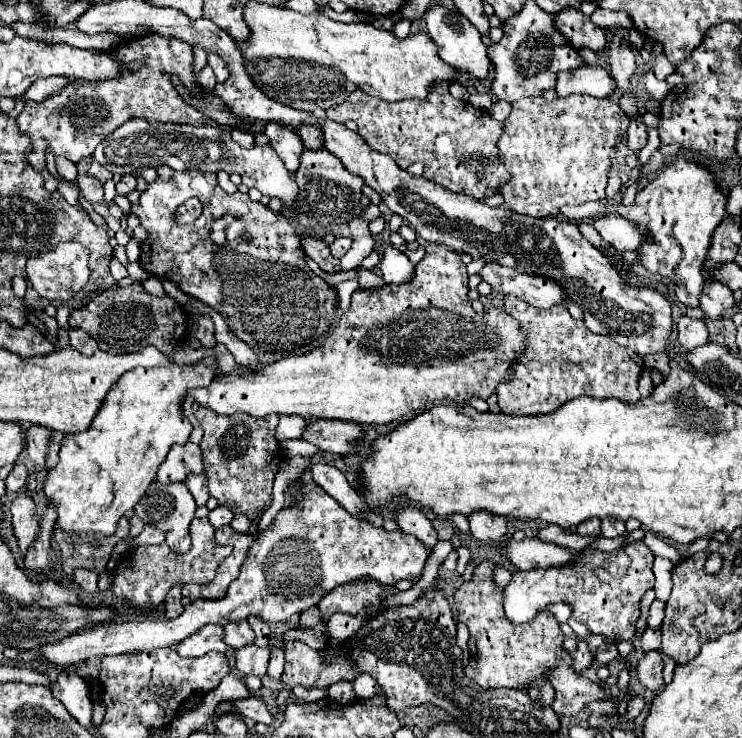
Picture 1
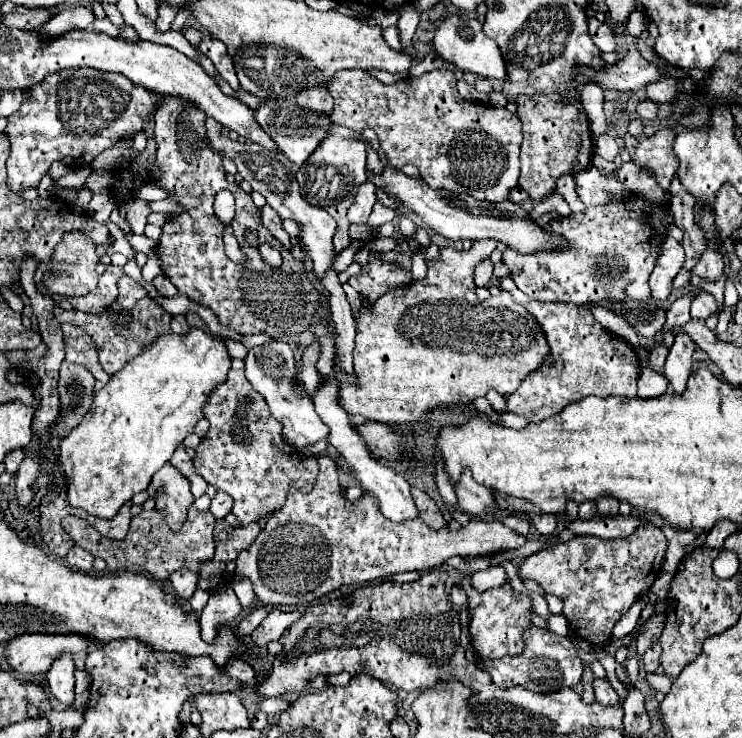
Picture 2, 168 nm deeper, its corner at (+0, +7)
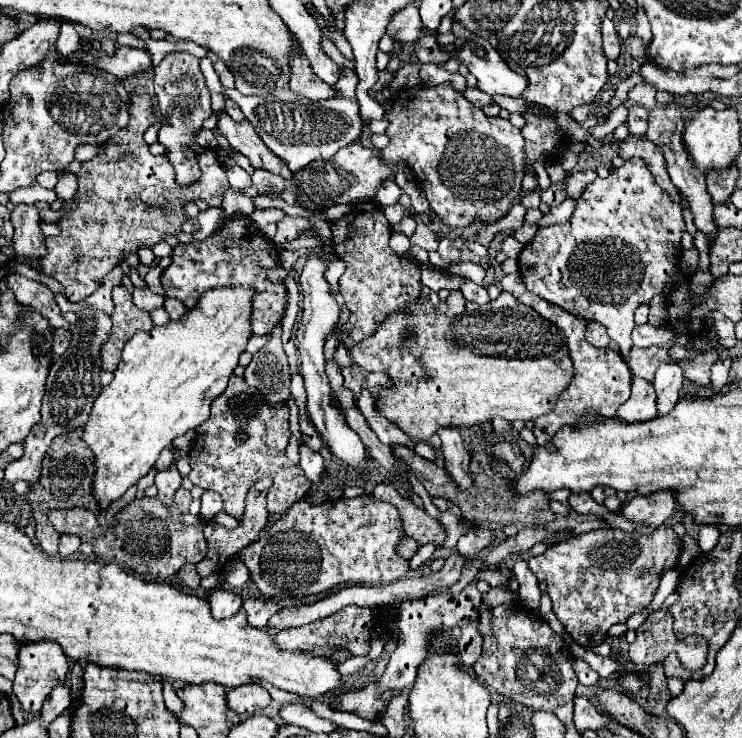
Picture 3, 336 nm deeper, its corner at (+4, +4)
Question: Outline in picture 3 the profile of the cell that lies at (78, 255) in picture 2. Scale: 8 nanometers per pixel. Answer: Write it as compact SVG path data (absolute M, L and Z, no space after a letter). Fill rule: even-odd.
M137 90L135 94L131 94L131 108L129 108L129 124L127 128L119 130L119 134L111 136L109 142L103 144L103 152L99 156L95 156L89 162L83 162L83 168L77 172L77 180L79 180L79 192L75 196L77 200L77 208L71 210L67 214L67 218L59 220L59 236L55 238L47 238L47 256L41 260L43 266L43 274L53 276L63 288L65 288L65 296L71 302L79 302L83 298L87 298L91 292L95 292L105 274L111 272L115 268L115 264L123 258L123 252L131 252L137 254L139 246L147 246L153 248L157 242L163 240L163 236L169 234L177 234L181 230L181 224L185 222L185 212L183 206L191 200L205 200L209 206L221 206L223 200L223 192L229 188L227 182L227 174L223 170L223 164L219 162L217 154L213 150L207 150L205 154L199 156L207 156L207 158L199 158L199 166L201 166L201 180L195 182L193 186L179 186L175 182L175 170L169 162L167 156L153 156L149 152L149 146L143 140L143 132L157 122L157 114L153 112L153 104L151 104L151 96L145 90ZM147 204L153 204L155 210L145 210Z

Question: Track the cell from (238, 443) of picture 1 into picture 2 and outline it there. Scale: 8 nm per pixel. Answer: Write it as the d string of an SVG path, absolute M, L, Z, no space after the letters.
M229 371L229 379L209 397L205 417L209 421L209 433L195 449L193 467L207 483L233 497L233 513L241 525L259 521L281 509L291 487L299 487L299 491L313 489L319 463L303 457L283 441L281 423L271 415L265 399L247 383L243 371Z

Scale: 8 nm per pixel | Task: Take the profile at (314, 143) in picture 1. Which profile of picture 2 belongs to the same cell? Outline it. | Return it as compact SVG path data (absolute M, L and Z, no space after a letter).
M325 85L307 87L307 89L299 91L295 99L301 107L311 109L311 111L331 111L333 109L333 99L331 99Z

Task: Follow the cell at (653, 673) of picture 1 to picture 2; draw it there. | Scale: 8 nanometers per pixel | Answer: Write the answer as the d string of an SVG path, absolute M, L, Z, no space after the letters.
M653 643L653 645L643 653L643 657L641 657L647 673L657 673L657 669L659 669L659 657L661 657L661 645L659 645L659 643Z

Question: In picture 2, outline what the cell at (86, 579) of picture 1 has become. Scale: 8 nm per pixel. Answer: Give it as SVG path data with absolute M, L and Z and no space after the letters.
M75 545L75 547L69 549L65 561L67 561L69 565L73 565L75 569L83 571L83 573L89 573L89 571L93 569L93 557L91 557L91 553L85 551L85 549L79 547L79 545Z

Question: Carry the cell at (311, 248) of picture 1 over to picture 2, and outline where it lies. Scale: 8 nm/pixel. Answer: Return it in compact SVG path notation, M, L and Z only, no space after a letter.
M333 269L327 271L327 275L323 279L323 285L329 291L331 321L335 323L335 331L339 333L335 357L339 357L341 363L337 363L337 365L343 373L353 375L351 351L353 351L353 341L355 341L355 319L353 319L353 313L351 313L351 305L347 303L345 291L343 291L343 287L337 279L337 273Z

